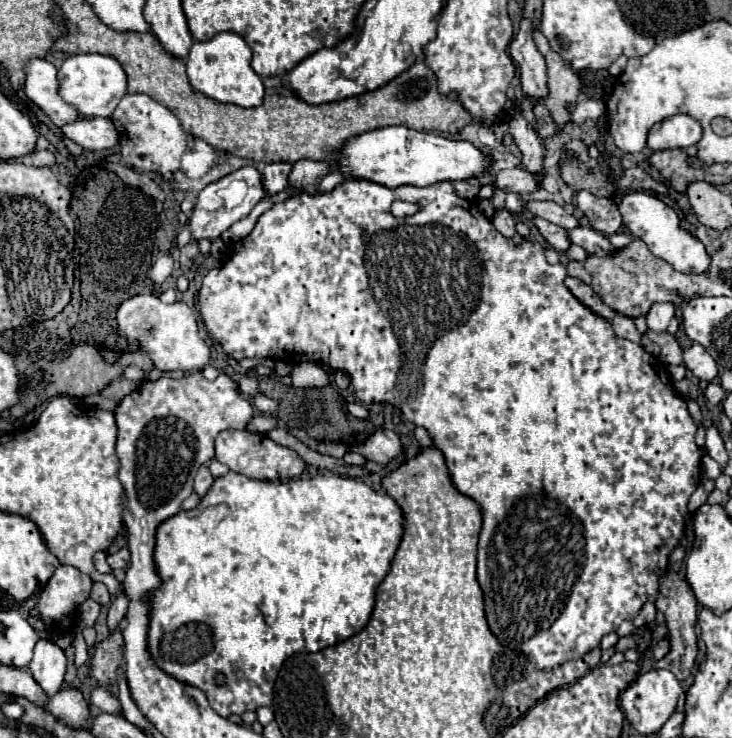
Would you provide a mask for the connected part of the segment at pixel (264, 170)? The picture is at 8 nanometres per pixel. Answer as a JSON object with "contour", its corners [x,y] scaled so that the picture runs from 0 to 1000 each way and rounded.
{"contour":[[[372,220],[372,222],[358,222],[355,225],[363,266],[374,266],[374,263],[391,257],[396,228],[399,225],[391,222],[391,220]]]}

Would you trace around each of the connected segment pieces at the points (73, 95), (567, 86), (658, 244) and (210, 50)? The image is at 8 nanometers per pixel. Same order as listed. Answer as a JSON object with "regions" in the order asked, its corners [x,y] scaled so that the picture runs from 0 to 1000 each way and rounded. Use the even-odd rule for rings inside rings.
{"regions":[[[[107,73],[96,76],[79,95],[82,130],[104,144],[115,157],[150,157],[172,127],[172,98],[161,81],[142,73]]],[[[730,41],[730,57],[738,68],[738,73],[746,79],[749,89],[749,119],[751,127],[743,136],[751,146],[751,154],[762,171],[770,171],[781,163],[781,152],[787,146],[790,127],[795,122],[795,111],[784,95],[779,95],[770,81],[751,68],[751,60],[746,60],[746,51],[738,41]]],[[[858,260],[850,266],[844,282],[850,290],[852,306],[863,314],[863,320],[883,328],[885,339],[893,347],[910,352],[921,366],[932,371],[959,371],[967,366],[970,347],[964,344],[962,331],[929,309],[926,290],[904,268],[885,260]]],[[[301,43],[284,57],[265,57],[257,73],[257,108],[260,114],[290,136],[306,141],[322,141],[331,146],[347,146],[358,141],[361,114],[358,106],[342,89],[344,70],[331,49],[320,43]]]]}

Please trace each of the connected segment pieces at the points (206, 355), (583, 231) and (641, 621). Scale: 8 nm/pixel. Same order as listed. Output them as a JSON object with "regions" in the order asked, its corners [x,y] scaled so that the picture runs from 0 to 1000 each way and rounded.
{"regions":[[[[183,401],[161,415],[161,444],[178,462],[191,463],[216,501],[276,501],[287,491],[287,472],[273,458],[265,423],[251,412],[224,412],[213,401]]],[[[792,306],[776,314],[781,331],[795,333],[803,344],[814,344],[814,347],[836,347],[842,341],[842,336],[833,331],[833,325],[822,317],[814,314],[806,306]]],[[[883,816],[883,818],[877,821],[877,827],[874,827],[869,837],[865,839],[865,846],[870,851],[876,851],[891,844],[895,839],[896,821],[893,821],[893,816]]]]}

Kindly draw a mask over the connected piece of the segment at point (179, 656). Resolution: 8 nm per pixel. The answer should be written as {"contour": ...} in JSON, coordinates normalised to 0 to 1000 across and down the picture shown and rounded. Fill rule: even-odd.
{"contour":[[[311,640],[303,648],[295,648],[284,669],[273,678],[270,688],[257,694],[243,694],[240,699],[230,702],[216,713],[213,721],[213,770],[221,783],[221,794],[216,802],[205,808],[205,883],[213,900],[230,911],[232,916],[270,930],[281,943],[287,957],[301,970],[314,967],[331,967],[336,962],[350,962],[352,957],[369,957],[374,946],[374,924],[380,916],[380,908],[385,905],[388,894],[396,886],[404,883],[437,883],[445,875],[456,875],[467,867],[475,867],[478,862],[489,859],[505,840],[505,829],[511,824],[511,802],[516,791],[525,786],[527,775],[533,772],[533,762],[544,745],[544,737],[549,732],[552,721],[552,705],[549,705],[549,688],[544,688],[541,678],[530,672],[527,667],[514,667],[505,659],[500,659],[495,650],[486,648],[470,648],[459,642],[448,645],[432,645],[432,648],[407,648],[407,650],[391,650],[391,653],[358,653],[358,650],[342,650],[331,642]],[[295,916],[306,916],[306,927],[298,930]]]}

